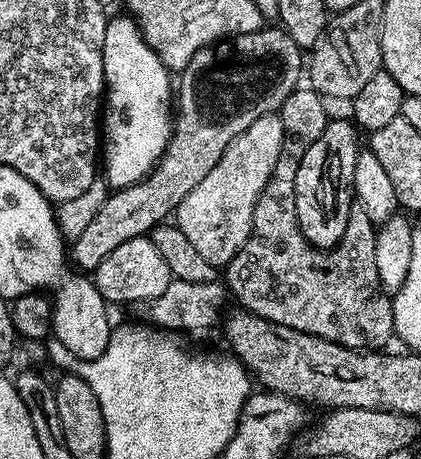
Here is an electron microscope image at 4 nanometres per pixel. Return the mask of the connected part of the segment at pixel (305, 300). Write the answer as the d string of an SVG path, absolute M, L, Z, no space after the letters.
M298 86L282 102L279 110L284 141L278 154L278 162L274 166L274 174L270 174L270 182L262 190L254 208L252 233L238 254L226 266L228 280L226 288L241 300L243 307L256 316L266 318L278 326L290 326L290 330L298 330L306 334L314 334L318 338L326 338L335 344L357 350L380 350L388 339L393 339L396 327L392 313L393 297L385 292L378 278L378 254L376 253L377 225L370 222L363 214L354 214L348 219L346 234L333 248L327 250L316 248L302 234L298 226L298 210L296 209L296 175L298 166L302 166L302 158L314 142L326 130L330 113L325 97L311 86Z

